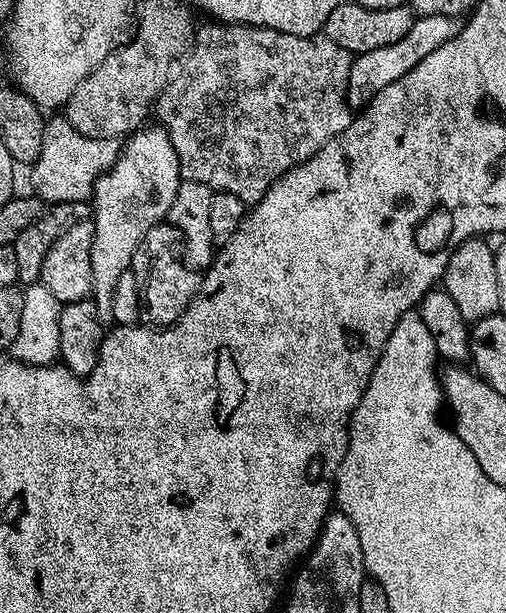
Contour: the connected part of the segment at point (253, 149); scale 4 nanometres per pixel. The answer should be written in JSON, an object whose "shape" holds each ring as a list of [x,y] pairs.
{"shape":[[[207,22],[195,29],[190,51],[183,57],[178,71],[169,79],[168,87],[161,94],[155,105],[155,115],[160,115],[159,123],[170,134],[170,142],[174,142],[174,150],[178,154],[180,174],[183,179],[202,182],[206,187],[238,194],[238,198],[246,206],[257,204],[270,190],[270,186],[282,174],[289,172],[295,164],[306,162],[330,138],[342,134],[346,126],[350,126],[354,112],[348,107],[348,79],[352,70],[353,53],[342,50],[338,42],[330,42],[323,34],[314,36],[299,36],[298,34],[282,34],[273,28],[255,28],[253,24],[222,24]]]}

